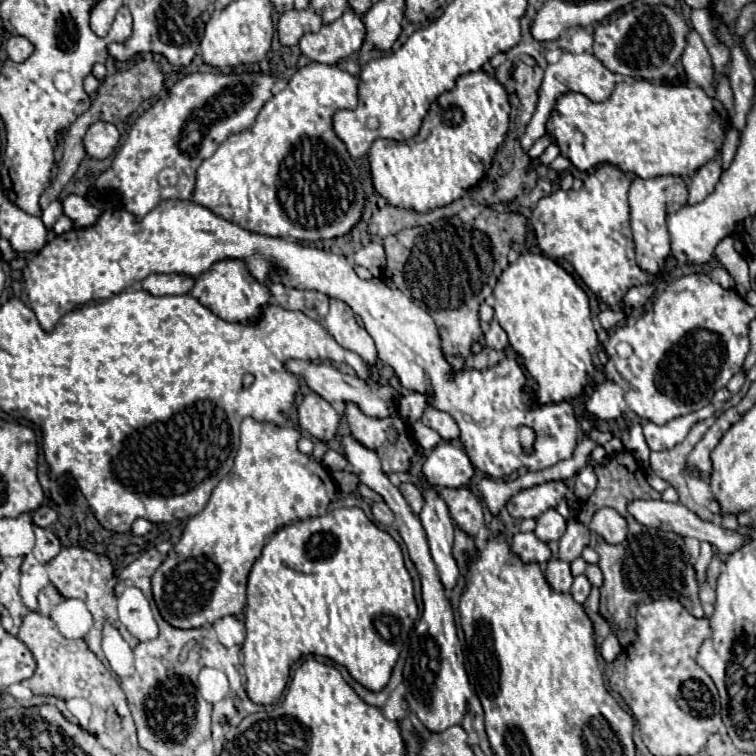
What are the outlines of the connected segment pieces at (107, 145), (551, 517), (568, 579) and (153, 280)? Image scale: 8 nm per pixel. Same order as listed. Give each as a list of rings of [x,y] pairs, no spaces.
[[[97,121],[97,123],[93,123],[89,127],[83,143],[85,143],[85,151],[87,151],[89,157],[93,157],[93,159],[105,159],[117,147],[117,143],[119,143],[119,131],[117,131],[117,127],[113,123]]]
[[[549,509],[545,511],[539,519],[537,519],[537,527],[535,527],[535,535],[549,543],[549,541],[559,541],[565,533],[565,519],[557,513],[557,509]]]
[[[553,557],[549,559],[547,567],[545,567],[545,577],[549,581],[549,585],[555,589],[555,591],[569,591],[571,589],[571,583],[573,583],[573,575],[571,575],[571,565]]]
[[[149,275],[141,281],[141,289],[151,293],[151,295],[185,295],[193,287],[191,277],[183,275]]]

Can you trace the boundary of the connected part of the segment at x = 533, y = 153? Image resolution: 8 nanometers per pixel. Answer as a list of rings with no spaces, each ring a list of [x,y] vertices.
[[[546,133],[543,137],[538,139],[531,149],[527,152],[531,159],[539,158],[545,151],[545,149],[553,142],[553,137]]]

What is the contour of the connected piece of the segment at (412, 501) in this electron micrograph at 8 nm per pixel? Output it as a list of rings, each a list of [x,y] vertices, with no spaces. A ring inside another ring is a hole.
[[[401,483],[401,485],[399,485],[399,489],[401,489],[403,497],[407,499],[409,507],[413,509],[413,513],[415,513],[415,515],[419,515],[421,507],[423,507],[423,495],[421,495],[421,491],[419,491],[413,483]]]

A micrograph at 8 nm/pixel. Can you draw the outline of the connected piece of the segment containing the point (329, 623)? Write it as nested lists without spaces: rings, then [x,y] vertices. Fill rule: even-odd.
[[[359,507],[337,509],[325,517],[283,527],[271,535],[249,575],[245,607],[247,637],[241,649],[245,655],[247,695],[259,705],[275,703],[287,685],[289,667],[301,655],[309,653],[333,659],[347,667],[363,687],[381,691],[391,677],[391,669],[415,619],[413,581],[405,569],[401,547],[387,531],[375,527]]]

